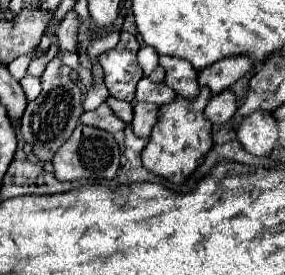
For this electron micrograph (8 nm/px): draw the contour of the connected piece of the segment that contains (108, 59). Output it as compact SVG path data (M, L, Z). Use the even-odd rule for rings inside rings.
M120 32L120 42L112 50L98 56L98 62L104 68L106 86L118 100L132 102L136 84L144 76L136 60L138 48L140 44L130 32Z

